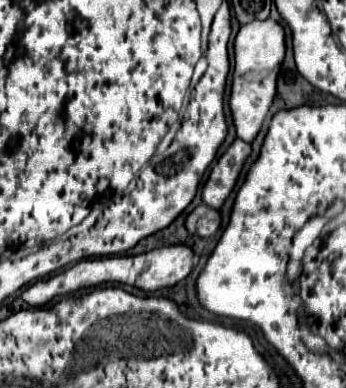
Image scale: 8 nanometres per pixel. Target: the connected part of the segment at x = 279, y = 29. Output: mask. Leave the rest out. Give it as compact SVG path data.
M253 20L241 26L235 38L235 72L233 72L233 90L231 90L231 112L237 136L245 142L253 142L259 134L263 120L277 94L277 76L285 58L285 30L279 22Z

